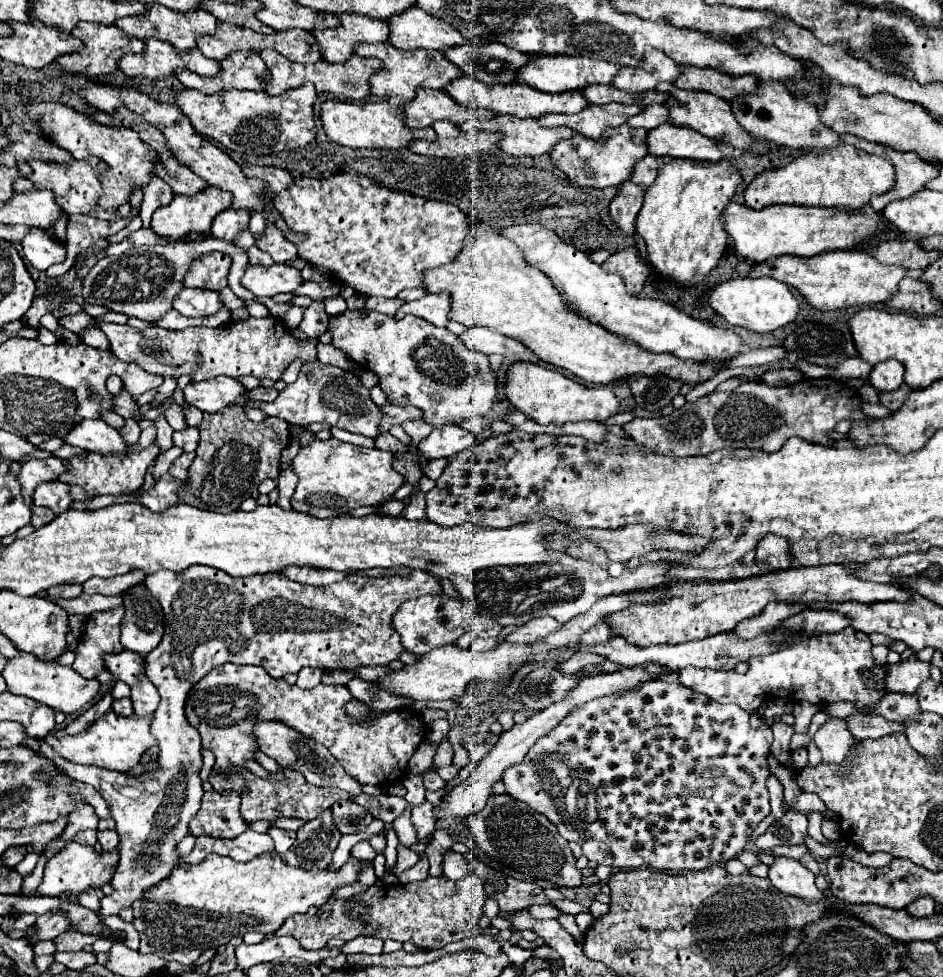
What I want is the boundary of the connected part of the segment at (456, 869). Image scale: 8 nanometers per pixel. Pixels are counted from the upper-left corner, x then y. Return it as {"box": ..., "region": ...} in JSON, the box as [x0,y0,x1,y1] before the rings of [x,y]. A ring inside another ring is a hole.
{"box":[444,851,470,879],"region":[[[452,851],[444,853],[444,877],[462,879],[466,871],[470,871],[470,865],[464,861],[462,853],[452,853]]]}

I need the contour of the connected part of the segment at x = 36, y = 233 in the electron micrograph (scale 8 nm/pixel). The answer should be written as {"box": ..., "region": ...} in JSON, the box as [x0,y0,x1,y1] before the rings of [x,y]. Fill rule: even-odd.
{"box":[20,227,66,271],"region":[[[32,227],[20,245],[24,259],[38,271],[46,271],[50,265],[62,263],[66,257],[66,249],[60,247],[44,229]]]}

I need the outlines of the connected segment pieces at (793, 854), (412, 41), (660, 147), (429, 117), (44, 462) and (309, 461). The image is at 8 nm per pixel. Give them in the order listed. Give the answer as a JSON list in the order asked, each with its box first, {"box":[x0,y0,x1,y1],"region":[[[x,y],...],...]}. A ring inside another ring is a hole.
[{"box":[772,845,808,859],"region":[[[794,845],[794,847],[774,847],[772,855],[776,857],[790,857],[790,859],[800,859],[804,853],[808,853],[806,845]]]},{"box":[386,7,466,51],"region":[[[410,7],[400,15],[394,15],[394,19],[386,19],[386,23],[390,29],[388,43],[396,49],[424,47],[442,51],[442,47],[466,43],[466,37],[462,37],[460,31],[448,23],[442,23],[440,19],[434,19],[420,7]]]},{"box":[646,123,722,161],"region":[[[662,123],[650,129],[646,135],[648,153],[654,157],[686,157],[696,161],[718,161],[722,159],[720,149],[712,139],[706,139],[690,127],[676,127],[672,123]]]},{"box":[402,89,466,129],"region":[[[418,89],[416,97],[402,105],[402,111],[404,123],[412,129],[430,127],[438,119],[456,125],[466,121],[466,109],[458,105],[450,95],[436,89]]]},{"box":[18,457,66,507],"region":[[[48,457],[48,459],[32,459],[26,461],[20,467],[18,473],[18,483],[22,487],[22,499],[26,503],[26,507],[32,507],[32,491],[38,483],[46,483],[46,481],[56,481],[58,475],[66,471],[64,461],[58,457]]]},{"box":[292,439,404,517],"region":[[[338,439],[320,441],[300,447],[292,461],[292,471],[298,477],[296,491],[292,495],[292,509],[314,517],[338,517],[362,505],[386,503],[392,493],[404,483],[402,475],[392,471],[394,453],[380,449],[364,449]]]}]

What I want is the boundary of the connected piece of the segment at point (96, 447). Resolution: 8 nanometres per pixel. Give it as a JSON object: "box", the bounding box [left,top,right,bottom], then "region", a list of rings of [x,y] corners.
{"box":[64,419,128,455],"region":[[[84,419],[82,423],[74,425],[64,437],[64,443],[82,447],[86,451],[98,451],[102,455],[124,455],[128,451],[118,431],[106,425],[102,419]]]}

